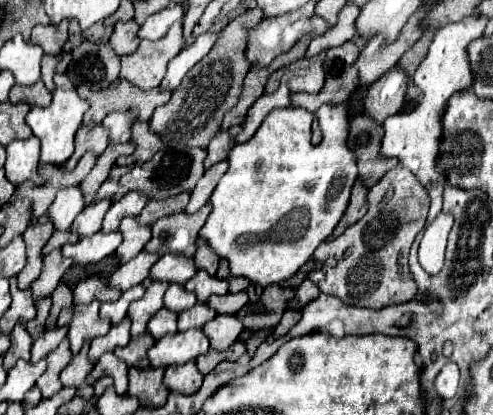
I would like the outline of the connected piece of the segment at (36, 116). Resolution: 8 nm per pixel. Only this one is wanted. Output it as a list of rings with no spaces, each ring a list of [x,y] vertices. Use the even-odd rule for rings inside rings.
[[[66,74],[54,76],[54,82],[56,82],[56,90],[54,90],[54,96],[52,96],[52,104],[48,108],[32,108],[26,116],[26,122],[32,128],[34,136],[40,138],[40,144],[42,144],[40,164],[60,166],[74,152],[74,134],[82,124],[82,116],[88,110],[88,102],[80,100],[74,84],[68,80]]]

